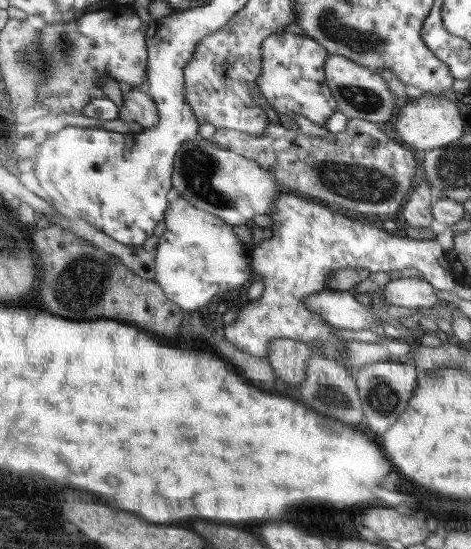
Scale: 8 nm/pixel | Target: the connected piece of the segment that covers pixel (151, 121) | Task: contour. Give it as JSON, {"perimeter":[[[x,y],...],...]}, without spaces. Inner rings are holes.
{"perimeter":[[[131,88],[125,89],[127,91],[126,94],[122,94],[123,96],[123,107],[120,112],[120,119],[123,121],[131,121],[131,122],[137,122],[137,124],[140,124],[143,129],[145,128],[153,128],[154,126],[157,126],[157,123],[159,122],[159,115],[158,107],[156,102],[152,99],[149,99],[149,96],[147,93],[145,93],[145,89],[141,88]]]}

